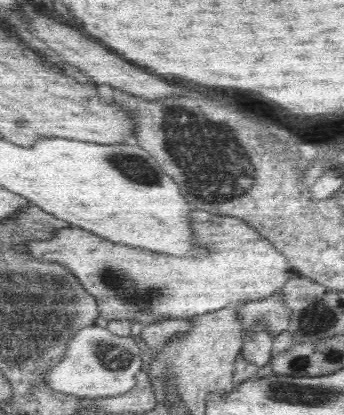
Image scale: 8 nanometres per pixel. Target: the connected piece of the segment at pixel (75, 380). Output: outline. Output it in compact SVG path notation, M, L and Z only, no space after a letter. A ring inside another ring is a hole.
M92 325L81 328L68 342L67 349L63 359L52 368L47 370L44 385L56 392L64 394L73 394L81 398L102 398L121 395L131 391L136 386L136 374L142 370L146 374L150 369L150 363L153 361L155 350L149 347L144 340L135 337L116 336L106 327Z

